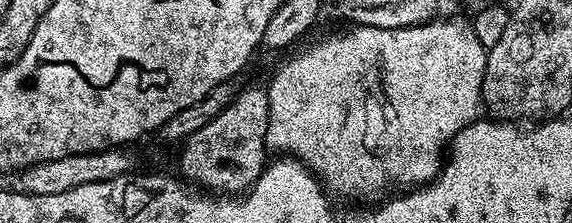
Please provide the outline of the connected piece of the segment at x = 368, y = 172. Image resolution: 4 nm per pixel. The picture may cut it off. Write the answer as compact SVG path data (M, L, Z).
M457 17L457 18L454 18L454 19L453 19L453 20L452 20L452 21L450 21L450 20L449 20L449 19L435 19L435 20L433 20L433 22L432 22L432 23L421 23L421 24L420 24L420 25L418 25L418 26L417 26L417 27L404 27L404 28L403 28L403 29L375 29L375 28L374 28L374 27L359 27L359 26L354 26L354 27L353 27L353 28L352 28L352 29L349 29L349 30L351 30L351 31L349 31L349 32L347 32L347 33L346 33L346 35L333 35L333 36L331 36L331 37L330 37L330 39L325 39L325 40L323 40L323 41L322 41L322 43L317 43L317 44L315 44L315 45L314 45L314 47L313 47L313 48L311 48L311 49L310 49L310 51L305 51L305 52L303 52L303 53L302 53L302 55L297 55L297 56L295 56L295 57L294 57L294 59L289 59L289 60L287 60L287 61L286 61L286 63L285 63L285 64L283 64L283 65L282 65L282 67L281 67L281 68L279 68L279 69L278 69L278 71L277 71L277 72L275 72L275 73L274 73L274 75L273 75L273 80L271 80L271 81L270 81L270 83L267 83L267 90L268 90L268 92L269 92L269 120L268 120L268 121L267 121L267 137L266 137L266 138L265 138L265 146L266 146L266 148L268 148L268 150L269 150L269 151L270 151L270 152L273 152L273 151L277 151L277 152L273 152L273 153L280 153L280 154L281 154L281 155L282 155L282 156L285 156L285 157L292 157L292 158L294 158L294 159L300 159L300 160L301 160L301 162L302 162L302 163L304 163L304 164L305 164L305 166L306 166L306 167L308 167L308 168L309 168L309 170L310 170L310 171L312 171L312 172L313 172L313 174L314 174L314 175L316 175L316 176L317 176L317 178L318 178L318 179L320 179L320 180L321 180L321 182L322 182L322 184L324 184L324 186L325 186L325 187L326 187L326 188L328 188L328 190L329 190L329 191L330 191L330 192L332 192L332 194L333 194L333 195L334 195L334 196L337 196L337 195L354 195L354 197L355 197L355 198L357 198L357 199L373 199L373 198L374 198L374 199L373 199L373 200L376 200L376 199L377 199L377 198L378 198L378 197L381 197L381 196L384 196L384 195L385 195L385 194L386 194L386 193L389 193L389 192L385 192L385 193L384 193L384 191L389 191L389 190L391 190L391 189L392 189L392 187L393 187L393 186L397 186L397 187L401 187L401 188L397 188L397 189L412 189L412 188L415 188L415 187L420 187L420 186L422 186L422 185L424 185L424 184L427 184L427 183L432 183L432 182L433 182L433 180L434 180L434 179L436 179L436 178L437 178L437 176L438 176L438 174L439 174L439 172L440 172L440 170L441 170L441 168L442 168L442 166L443 166L443 156L444 156L444 155L445 155L445 154L446 154L446 151L447 151L447 148L448 148L448 147L449 147L449 146L450 146L450 144L452 144L452 141L453 141L453 138L454 138L454 137L455 137L455 136L456 136L456 135L458 135L458 133L459 133L459 132L461 132L461 131L462 131L462 130L463 130L463 128L464 128L464 127L469 127L469 126L470 126L470 125L472 125L472 124L473 124L473 123L476 123L476 122L477 122L477 120L478 120L478 118L479 118L479 112L480 112L480 111L481 111L481 110L482 110L482 107L483 107L483 104L482 104L482 102L481 102L481 90L482 90L482 89L483 89L483 73L484 73L484 72L485 72L485 57L486 57L486 54L487 54L487 49L486 49L486 48L485 48L485 47L484 47L484 46L483 46L483 45L482 45L482 43L481 43L481 42L480 42L480 41L479 41L479 37L475 37L475 33L474 33L474 32L473 32L473 24L472 24L472 22L470 22L470 20L469 20L469 19L468 19L468 18L466 18L466 19L461 19L461 18L462 18L462 17Z

